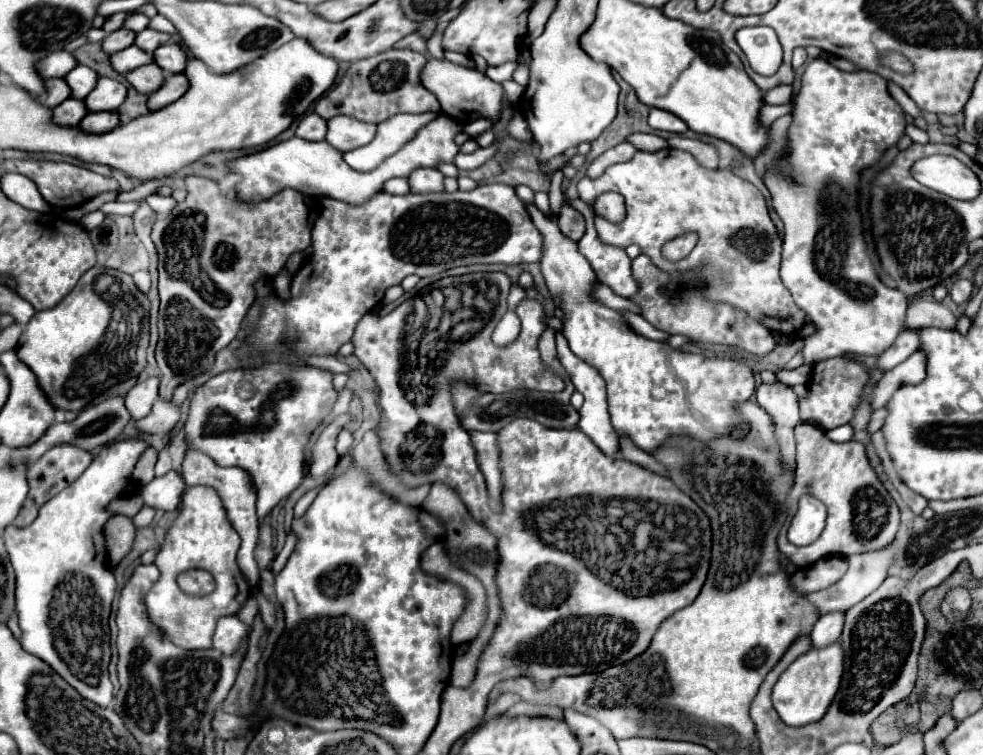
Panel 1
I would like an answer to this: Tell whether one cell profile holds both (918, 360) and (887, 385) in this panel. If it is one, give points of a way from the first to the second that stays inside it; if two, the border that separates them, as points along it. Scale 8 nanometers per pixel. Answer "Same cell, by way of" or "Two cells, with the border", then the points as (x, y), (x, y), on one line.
Same cell, by way of (900, 371)

